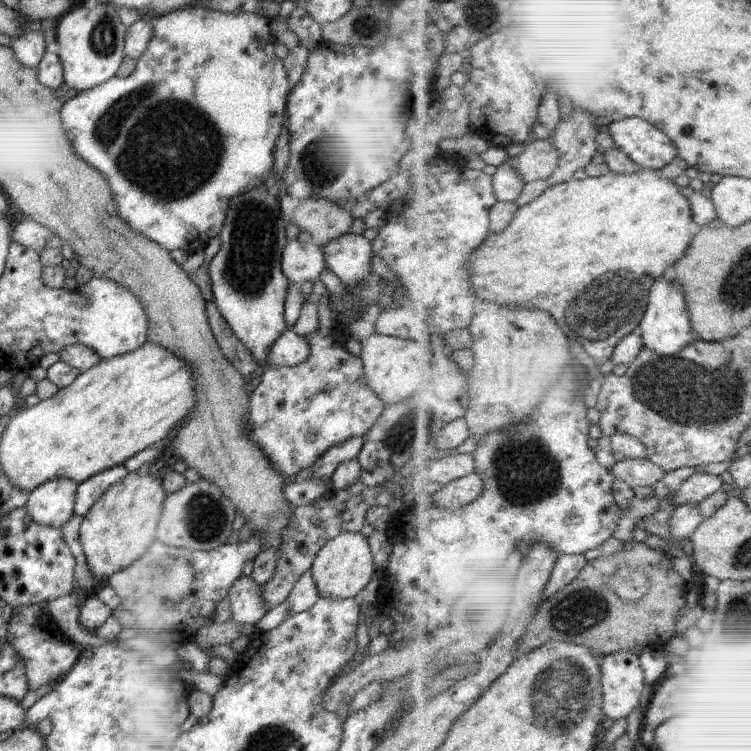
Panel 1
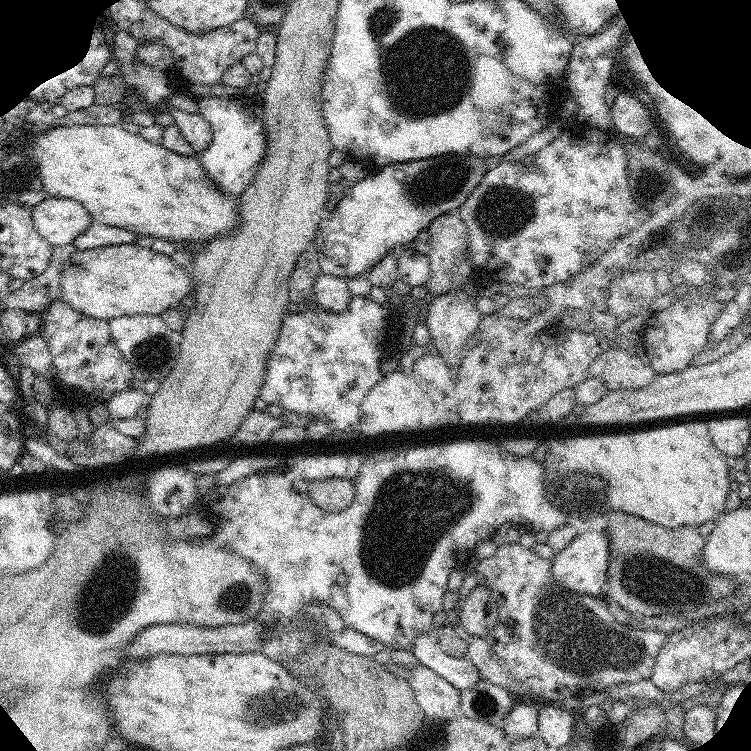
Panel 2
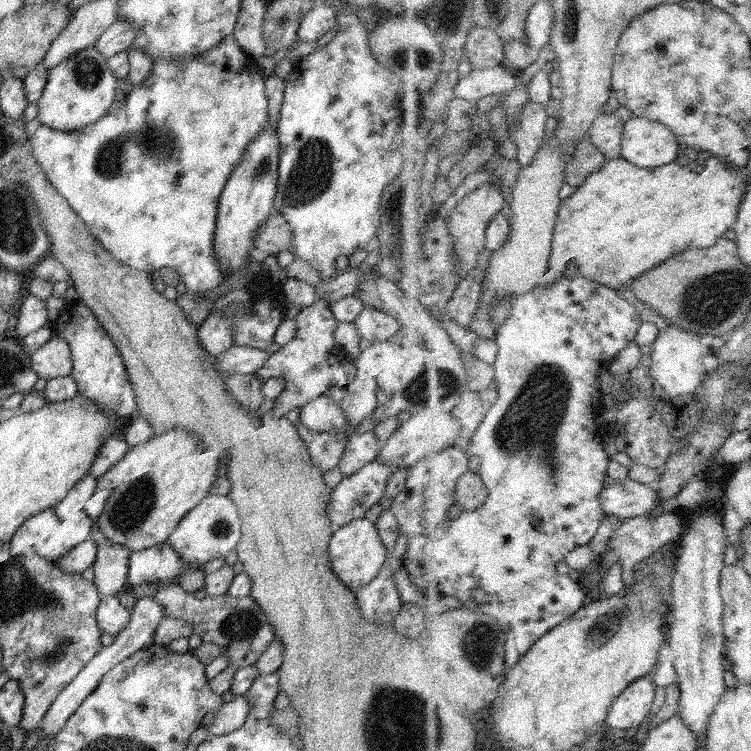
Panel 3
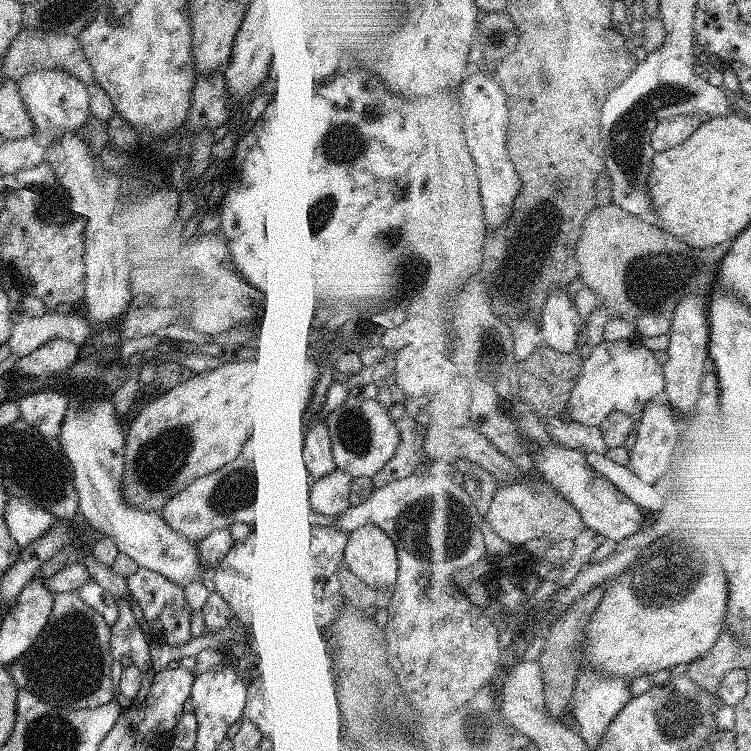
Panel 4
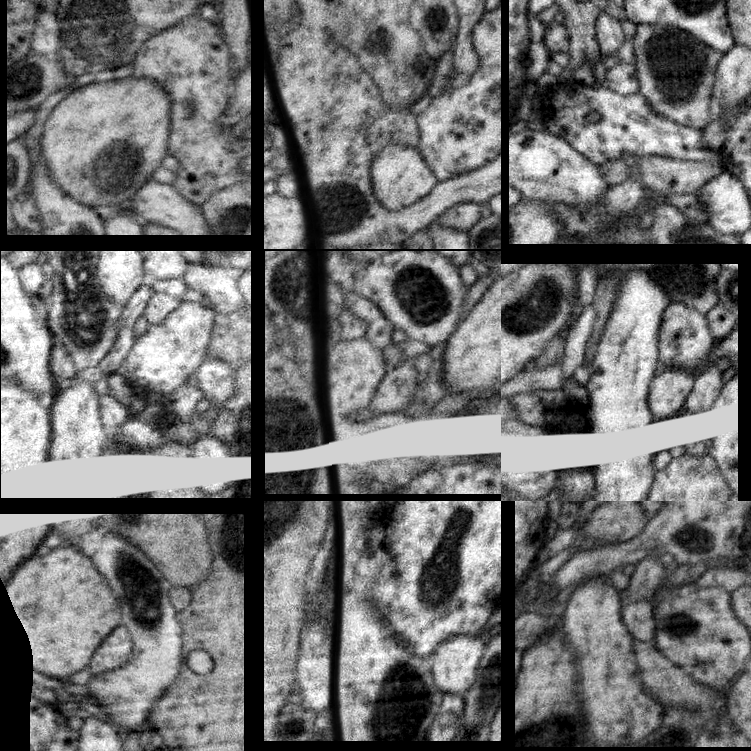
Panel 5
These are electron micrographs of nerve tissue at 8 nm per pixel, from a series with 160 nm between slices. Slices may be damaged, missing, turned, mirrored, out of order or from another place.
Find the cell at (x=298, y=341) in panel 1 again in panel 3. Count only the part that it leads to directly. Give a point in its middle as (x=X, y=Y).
(x=237, y=360)

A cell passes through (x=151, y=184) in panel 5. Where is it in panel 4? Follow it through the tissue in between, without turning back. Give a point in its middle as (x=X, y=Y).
(x=604, y=509)

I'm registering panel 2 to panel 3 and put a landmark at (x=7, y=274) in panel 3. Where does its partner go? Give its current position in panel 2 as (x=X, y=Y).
(x=233, y=36)

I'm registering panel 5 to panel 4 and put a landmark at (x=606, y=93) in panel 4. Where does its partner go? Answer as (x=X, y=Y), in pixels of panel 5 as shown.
(x=179, y=687)

